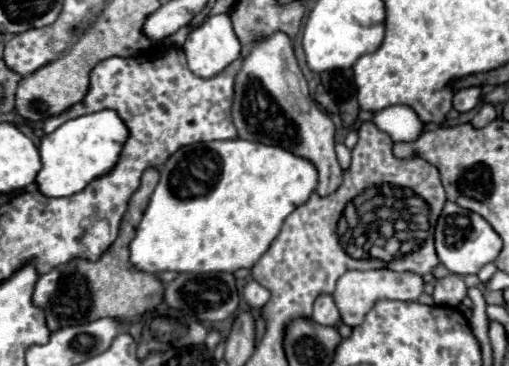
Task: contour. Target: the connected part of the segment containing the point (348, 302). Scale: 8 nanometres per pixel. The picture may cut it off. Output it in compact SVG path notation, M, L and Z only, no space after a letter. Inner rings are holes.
M374 269L374 271L346 271L338 283L336 289L332 293L338 309L340 309L340 317L346 325L356 327L364 321L366 313L372 309L372 305L380 299L390 299L390 301L416 301L424 291L424 279L418 273L412 271L392 271L392 269Z

